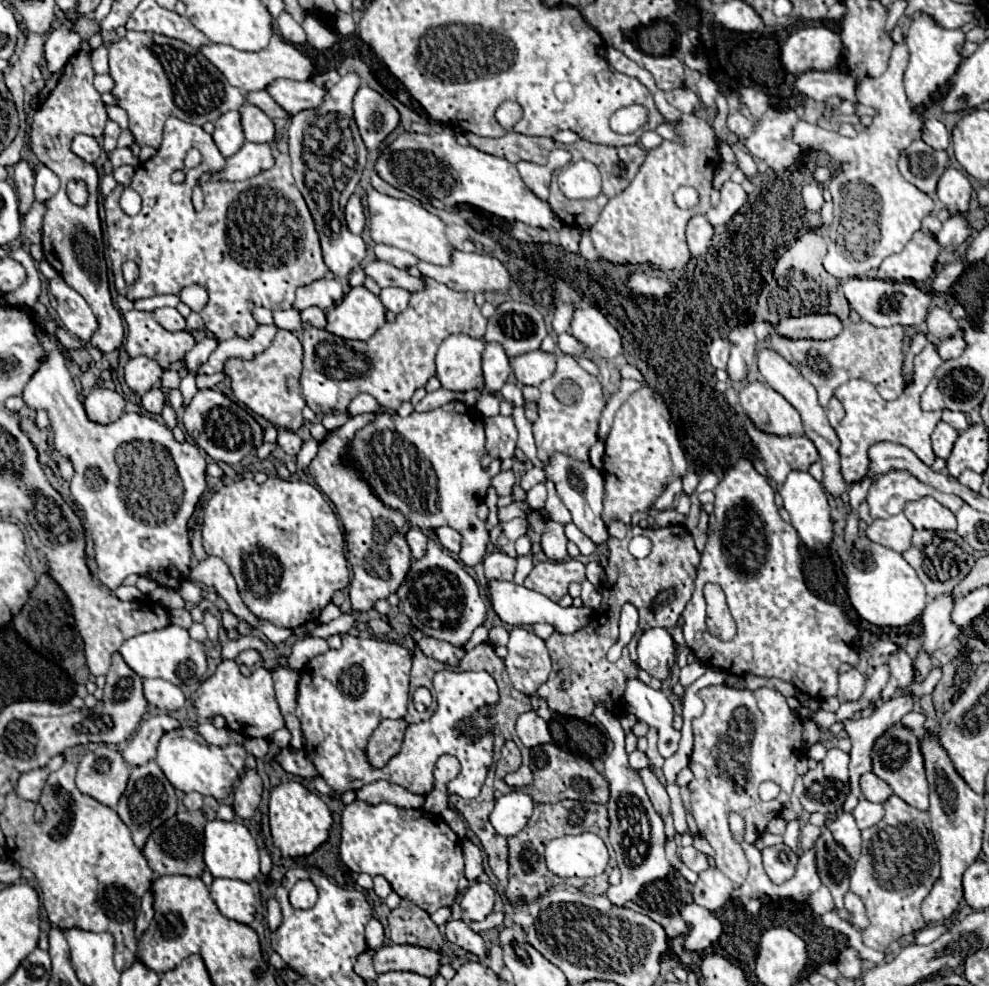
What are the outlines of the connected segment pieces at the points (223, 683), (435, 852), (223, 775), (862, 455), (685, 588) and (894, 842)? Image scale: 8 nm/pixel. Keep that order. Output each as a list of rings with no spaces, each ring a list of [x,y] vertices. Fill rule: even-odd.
[[[222,661],[212,677],[208,677],[192,695],[196,713],[202,719],[212,719],[214,715],[222,715],[232,731],[238,731],[244,737],[270,737],[274,731],[284,727],[278,701],[274,695],[272,673],[264,667],[254,669],[250,677],[238,671],[234,661]],[[236,725],[236,727],[234,727]]]
[[[356,799],[342,811],[340,837],[340,859],[354,873],[382,875],[402,899],[416,903],[428,913],[454,903],[456,883],[464,877],[462,841],[440,815],[390,803],[368,805]]]
[[[178,727],[162,735],[158,743],[156,763],[164,771],[166,779],[174,785],[174,789],[184,793],[198,791],[204,797],[210,795],[216,801],[224,801],[234,791],[240,771],[246,767],[246,749],[242,743],[216,747],[206,743],[204,737],[194,731],[194,727]]]
[[[928,343],[922,349],[922,353],[918,353],[914,357],[914,381],[910,385],[906,385],[904,393],[894,401],[882,399],[878,391],[872,391],[872,383],[868,383],[864,379],[850,379],[848,383],[844,383],[836,389],[834,397],[846,409],[846,417],[836,427],[836,433],[840,437],[842,475],[848,483],[858,481],[858,477],[862,477],[862,473],[866,473],[866,451],[870,445],[874,445],[878,441],[894,441],[894,443],[906,445],[926,465],[934,465],[936,455],[930,445],[930,435],[932,435],[934,427],[938,425],[942,411],[922,411],[920,397],[940,365],[942,365],[942,359],[938,357],[938,353],[934,353],[934,345]]]
[[[670,525],[662,529],[640,529],[632,527],[626,539],[610,537],[606,541],[608,557],[604,563],[606,579],[602,583],[602,605],[594,611],[588,625],[578,629],[572,635],[564,635],[554,631],[546,639],[546,647],[552,659],[550,679],[538,687],[536,695],[548,703],[548,707],[560,715],[570,715],[576,719],[588,719],[594,713],[594,705],[600,703],[608,711],[618,711],[618,703],[624,699],[624,689],[628,679],[638,679],[638,655],[636,645],[644,631],[662,627],[672,629],[684,605],[690,601],[690,593],[694,589],[696,565],[700,563],[700,555],[694,547],[694,539],[686,531],[684,525]],[[634,535],[646,535],[652,539],[652,551],[646,559],[634,559],[628,551],[628,541]],[[624,603],[632,603],[640,613],[640,629],[634,639],[622,649],[622,657],[616,663],[606,659],[606,651],[618,641],[618,617]],[[572,681],[570,689],[564,689],[562,683]]]
[[[892,795],[884,803],[884,809],[886,809],[884,819],[874,829],[862,831],[862,855],[850,877],[850,891],[858,893],[858,897],[862,897],[862,901],[866,905],[866,915],[870,919],[870,927],[862,931],[862,941],[864,941],[864,945],[878,949],[878,951],[886,951],[890,943],[900,941],[902,937],[914,935],[926,927],[926,921],[920,913],[920,905],[922,905],[924,897],[930,893],[936,879],[940,877],[940,865],[938,865],[940,855],[934,845],[932,831],[928,827],[930,815],[910,807],[906,801],[902,801],[896,795]]]

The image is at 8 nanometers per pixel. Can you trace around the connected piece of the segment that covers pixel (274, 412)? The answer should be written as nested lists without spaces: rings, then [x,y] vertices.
[[[280,329],[272,345],[258,355],[254,361],[230,359],[224,365],[224,373],[232,379],[232,393],[238,401],[250,407],[254,413],[262,415],[276,427],[300,429],[304,425],[302,409],[306,405],[300,393],[300,371],[302,371],[302,345],[292,331]]]

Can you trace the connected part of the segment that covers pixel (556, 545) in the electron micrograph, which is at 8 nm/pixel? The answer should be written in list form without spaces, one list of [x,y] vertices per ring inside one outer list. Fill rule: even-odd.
[[[548,521],[546,529],[542,533],[542,551],[546,553],[546,557],[552,561],[564,561],[566,543],[568,543],[568,539],[564,535],[564,525]]]

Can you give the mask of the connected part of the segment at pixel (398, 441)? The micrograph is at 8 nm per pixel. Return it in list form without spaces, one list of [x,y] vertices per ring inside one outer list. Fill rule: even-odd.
[[[462,401],[446,403],[428,413],[410,413],[408,417],[380,413],[376,415],[374,423],[360,429],[358,437],[354,437],[354,461],[362,465],[362,473],[366,473],[366,479],[370,485],[374,485],[374,493],[378,493],[378,497],[382,497],[382,501],[386,501],[386,505],[392,509],[402,511],[406,519],[420,529],[438,529],[444,525],[456,529],[462,535],[462,551],[458,557],[466,567],[474,567],[486,555],[488,531],[484,521],[478,519],[476,509],[484,501],[492,477],[500,473],[500,459],[492,459],[486,471],[480,467],[480,459],[486,453],[484,419]],[[384,455],[390,459],[390,463],[384,463]]]

